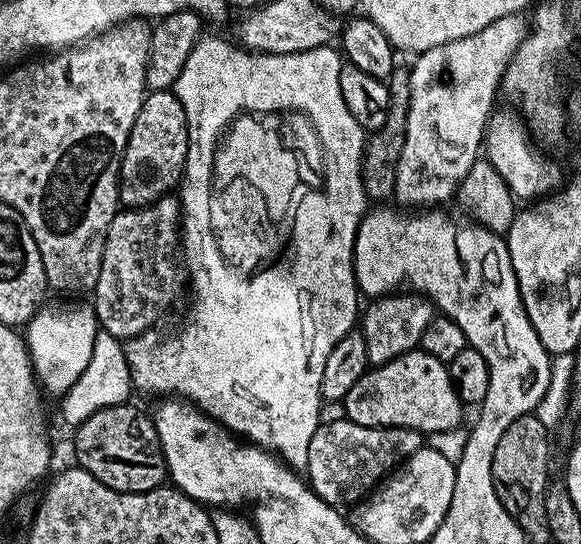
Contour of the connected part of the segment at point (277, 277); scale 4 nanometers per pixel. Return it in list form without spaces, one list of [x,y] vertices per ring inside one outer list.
[[[202,34],[195,42],[172,87],[184,106],[186,125],[190,128],[188,158],[182,171],[182,182],[176,189],[182,205],[180,228],[206,224],[206,215],[210,213],[216,141],[234,116],[240,112],[279,112],[287,102],[309,105],[324,121],[322,134],[327,139],[333,180],[328,202],[321,205],[323,208],[308,204],[292,212],[292,231],[288,236],[290,261],[286,265],[274,264],[252,276],[235,274],[223,256],[198,256],[198,264],[194,264],[194,256],[190,256],[190,267],[185,273],[192,286],[193,311],[184,328],[169,340],[163,341],[157,331],[151,330],[135,336],[123,346],[117,337],[100,330],[87,369],[60,402],[62,418],[71,428],[77,428],[98,409],[127,403],[133,382],[136,389],[146,394],[173,396],[197,404],[206,415],[230,429],[235,436],[277,454],[295,470],[305,469],[308,446],[319,426],[318,415],[323,403],[320,378],[324,374],[324,362],[328,354],[332,354],[332,346],[352,331],[360,316],[360,293],[358,283],[354,281],[354,233],[368,208],[360,175],[362,152],[368,136],[356,118],[352,118],[348,106],[344,106],[344,94],[340,94],[343,63],[339,49],[334,46],[296,54],[268,54],[266,51],[248,52],[237,43],[229,44],[218,36],[207,34]]]

